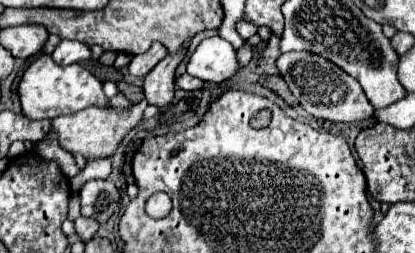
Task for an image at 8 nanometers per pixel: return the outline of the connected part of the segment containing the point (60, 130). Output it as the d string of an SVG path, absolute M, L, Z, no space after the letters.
M139 101L135 103L131 109L127 111L117 111L117 109L101 109L101 107L87 107L75 115L61 115L51 119L51 131L57 135L59 147L69 151L69 153L79 153L83 155L87 161L91 159L101 159L101 157L109 157L117 143L133 129L137 127L137 123L143 119L143 111L147 109L147 101Z

